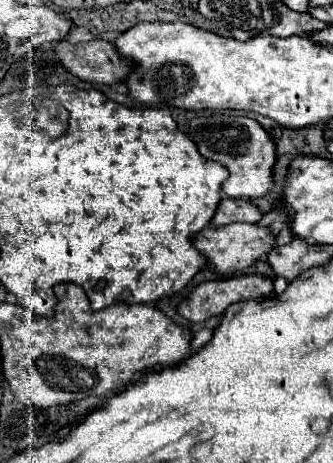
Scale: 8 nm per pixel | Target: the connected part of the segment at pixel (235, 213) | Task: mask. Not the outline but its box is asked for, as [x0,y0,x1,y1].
[210,197,262,225]

